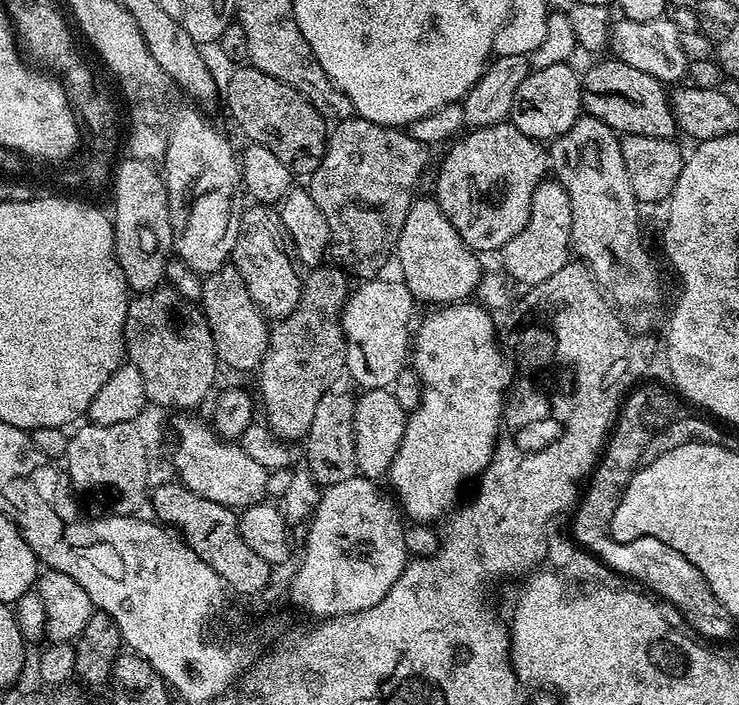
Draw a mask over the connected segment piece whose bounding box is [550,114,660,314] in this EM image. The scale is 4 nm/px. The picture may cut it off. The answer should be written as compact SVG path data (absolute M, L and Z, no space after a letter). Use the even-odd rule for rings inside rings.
M587 114L550 144L550 172L570 196L572 247L617 309L642 314L660 302L660 280L640 241L641 205L622 162L621 137L606 122Z

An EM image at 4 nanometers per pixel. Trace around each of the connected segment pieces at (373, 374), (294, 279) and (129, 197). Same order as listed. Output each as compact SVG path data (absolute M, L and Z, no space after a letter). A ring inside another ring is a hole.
M368 278L349 293L341 309L340 321L348 343L345 371L363 391L389 389L407 365L412 337L412 310L416 301L401 279Z
M253 203L248 209L241 211L238 235L234 240L234 248L229 256L231 265L242 274L247 292L256 307L270 320L284 319L300 304L303 292L303 275L293 251L289 248L290 242L287 232L281 224L279 213L269 205Z
M127 158L115 165L114 189L116 188L116 216L114 215L114 246L116 247L116 261L126 278L129 289L133 293L143 294L161 287L165 279L164 265L170 257L172 243L172 215L168 205L168 188L164 185L163 175L151 168L149 161L144 158Z

